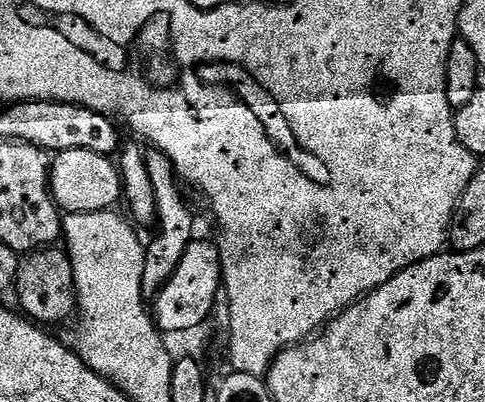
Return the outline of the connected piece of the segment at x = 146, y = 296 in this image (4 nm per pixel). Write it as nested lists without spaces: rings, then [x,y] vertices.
[[[153,149],[145,152],[146,164],[148,165],[148,178],[152,180],[152,189],[156,189],[156,211],[158,222],[153,232],[154,240],[145,244],[146,256],[144,257],[144,281],[142,282],[143,300],[153,301],[158,298],[164,285],[176,273],[176,265],[180,265],[180,257],[184,257],[184,249],[193,243],[196,238],[194,232],[194,215],[178,188],[180,176],[174,170],[172,161],[162,151]]]

